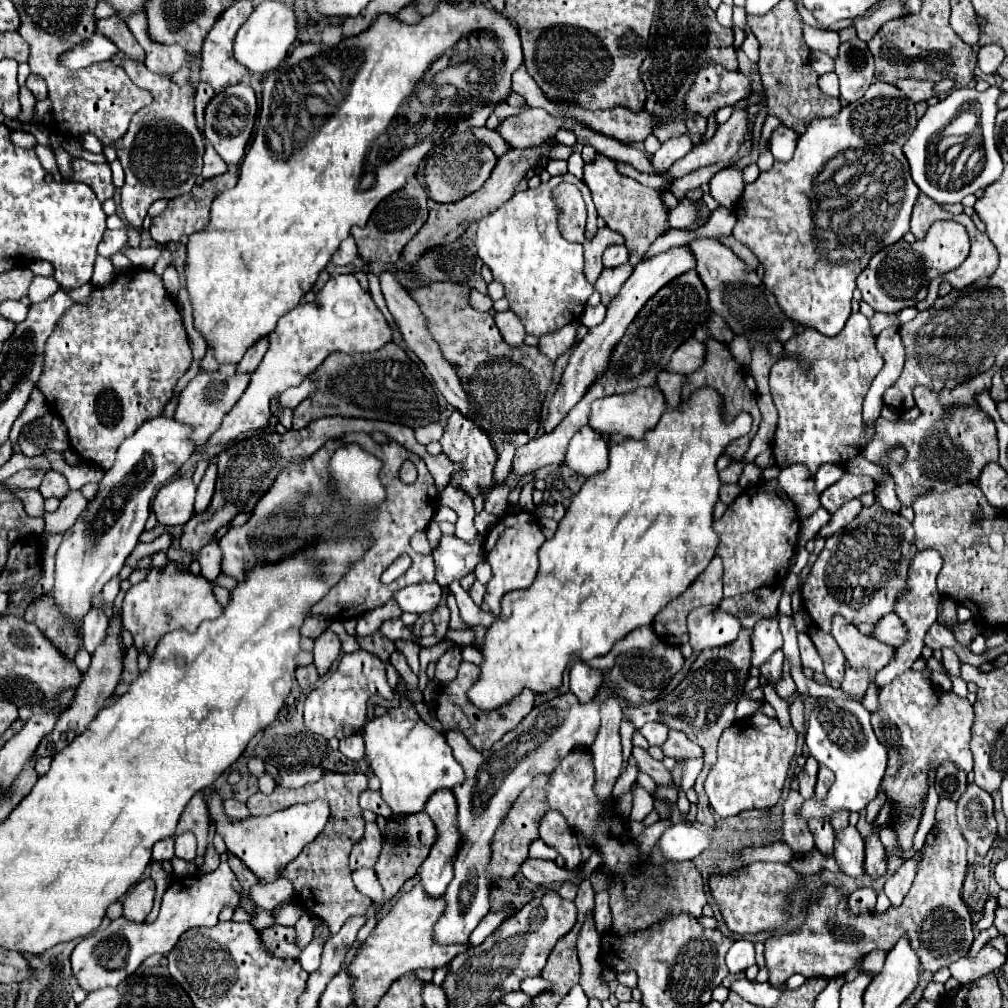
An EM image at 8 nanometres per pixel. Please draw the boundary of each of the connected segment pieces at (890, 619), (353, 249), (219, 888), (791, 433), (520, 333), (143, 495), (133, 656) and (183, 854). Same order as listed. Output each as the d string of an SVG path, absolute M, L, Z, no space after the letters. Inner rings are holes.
M885 614L877 624L875 630L871 634L873 638L877 638L879 642L891 644L891 646L901 646L901 640L905 640L905 628L901 628L901 620L897 620L897 616Z
M349 236L349 238L345 238L345 240L341 242L341 246L335 250L331 262L337 264L337 266L345 266L345 264L351 264L355 258L357 258L357 244L355 244L353 236Z
M221 858L221 864L211 874L199 876L185 876L173 880L173 884L163 894L161 912L155 922L137 924L125 918L117 918L105 930L97 930L83 938L73 954L71 966L79 986L87 992L101 990L107 986L119 986L125 978L135 974L135 970L149 958L151 954L169 954L171 948L177 944L179 936L193 926L215 926L219 910L225 904L239 906L239 894L233 890L235 874L231 872L227 858Z
M855 312L849 316L845 328L829 338L813 328L793 336L785 344L787 352L797 352L797 358L785 358L771 366L769 388L779 412L777 430L773 438L773 456L779 468L795 462L807 464L815 474L821 464L845 464L865 448L873 436L873 428L863 426L861 404L873 376L883 368L883 360L875 348L875 336L869 330L869 320ZM799 362L809 362L811 370L801 370Z
M511 310L507 312L495 312L495 324L503 336L503 340L509 344L509 346L519 346L523 344L523 338L525 338L525 328L521 324L521 318L517 314L513 314Z
M157 416L147 420L131 438L123 440L113 468L105 472L99 490L87 504L81 520L77 518L77 522L63 534L63 542L57 550L53 596L59 610L77 626L89 612L93 598L121 572L127 556L137 546L149 516L151 496L155 496L193 454L195 446L187 440L189 432L189 426L173 418Z
M133 646L133 648L129 648L127 654L125 654L125 660L123 660L123 676L121 676L121 682L119 682L117 688L115 688L115 694L117 694L117 696L123 696L123 694L129 690L131 682L133 682L137 676L139 676L137 650L135 650L135 646Z
M187 832L187 834L181 834L181 836L175 838L175 856L177 858L183 858L183 860L191 862L195 858L195 848L197 848L197 844L195 844L193 834Z

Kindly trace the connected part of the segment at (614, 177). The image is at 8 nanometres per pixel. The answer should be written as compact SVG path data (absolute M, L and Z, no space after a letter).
M597 156L597 160L593 164L585 164L583 182L589 186L589 190L593 194L593 202L597 206L599 216L605 220L605 224L611 230L623 234L625 246L635 252L629 260L635 266L641 260L643 252L647 252L647 248L653 244L653 240L657 236L661 236L665 230L669 230L667 208L661 202L663 190L647 188L633 178L619 176L615 170L615 162L605 156Z

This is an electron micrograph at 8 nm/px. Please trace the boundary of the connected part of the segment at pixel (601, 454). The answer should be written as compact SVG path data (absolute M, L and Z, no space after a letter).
M583 426L569 442L565 464L585 478L609 466L609 446L591 426Z

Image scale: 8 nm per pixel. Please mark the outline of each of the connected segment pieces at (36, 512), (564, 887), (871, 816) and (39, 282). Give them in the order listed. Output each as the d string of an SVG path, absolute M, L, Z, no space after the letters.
M15 488L13 494L23 502L25 512L29 516L43 516L43 496L39 490L25 490L25 488Z
M569 880L569 882L563 882L557 892L559 892L559 896L565 898L565 900L575 900L577 888L579 888L579 882L571 882L571 880Z
M882 790L879 791L878 795L876 796L875 800L872 800L866 808L866 820L868 823L872 823L873 820L876 818L876 815L879 813L879 810L886 802L886 796Z
M34 276L31 285L29 287L28 297L31 300L31 304L37 304L37 302L43 302L47 300L51 294L55 294L59 288L55 284L53 278L45 278L45 276Z

